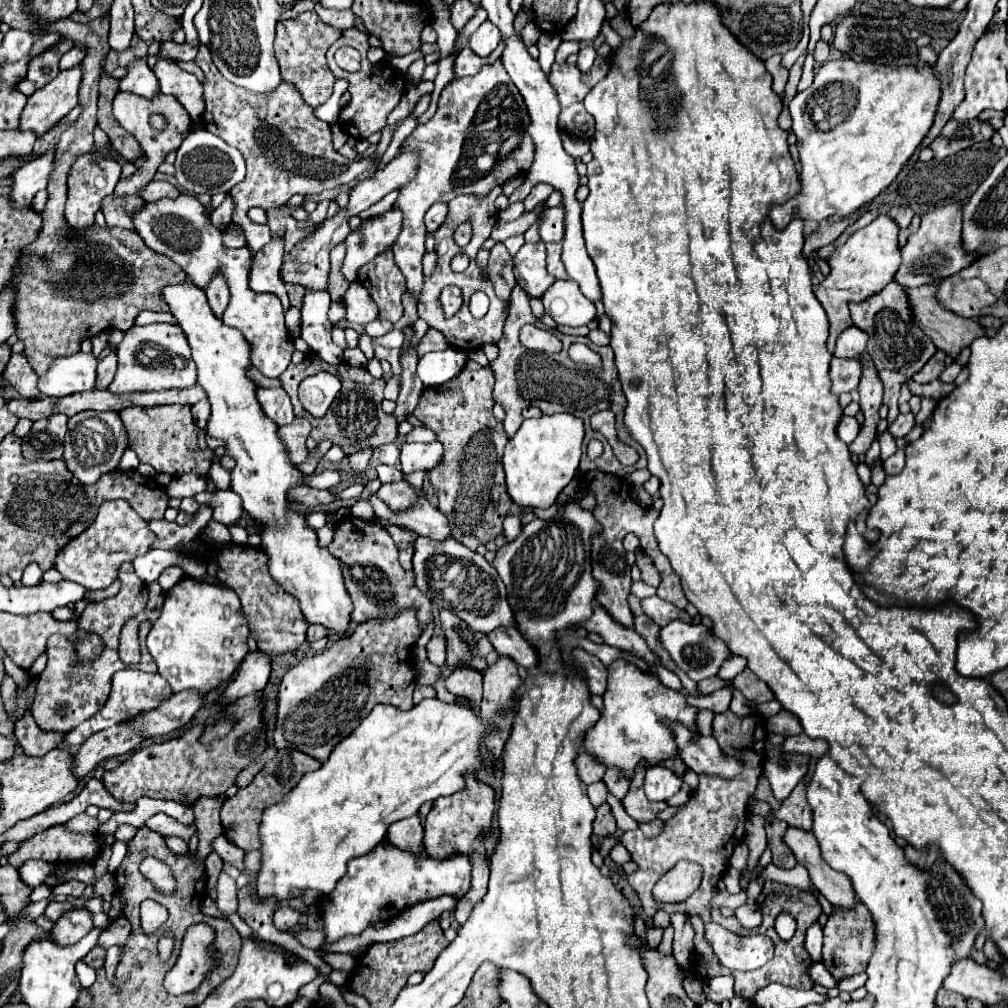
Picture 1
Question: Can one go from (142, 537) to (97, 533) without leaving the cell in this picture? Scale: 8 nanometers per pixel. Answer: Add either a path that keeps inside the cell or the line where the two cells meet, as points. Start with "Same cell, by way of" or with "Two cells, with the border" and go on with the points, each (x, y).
Same cell, by way of (113, 544), (101, 542)

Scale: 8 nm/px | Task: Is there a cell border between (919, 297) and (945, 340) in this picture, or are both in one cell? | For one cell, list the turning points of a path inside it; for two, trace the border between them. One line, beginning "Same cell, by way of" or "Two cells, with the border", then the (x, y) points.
Same cell, by way of (930, 317)

